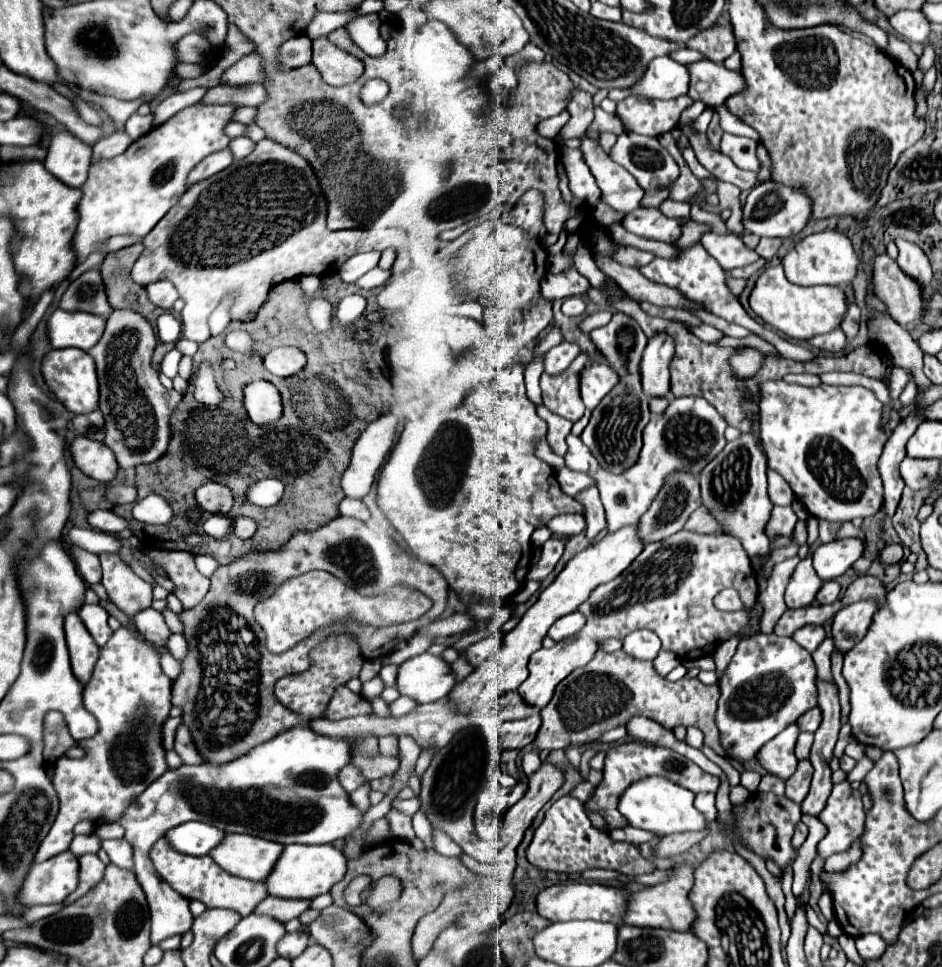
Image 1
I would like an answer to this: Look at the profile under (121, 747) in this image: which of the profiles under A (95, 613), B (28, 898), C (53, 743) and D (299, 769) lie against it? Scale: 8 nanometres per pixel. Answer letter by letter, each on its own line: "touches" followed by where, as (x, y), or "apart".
A: touches (108, 640)
B: touches (50, 857)
C: touches (57, 759)
D: touches (140, 794)

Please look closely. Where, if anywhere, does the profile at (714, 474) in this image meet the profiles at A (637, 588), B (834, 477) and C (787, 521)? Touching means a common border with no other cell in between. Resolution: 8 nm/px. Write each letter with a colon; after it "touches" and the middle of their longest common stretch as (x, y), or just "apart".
A: touches (734, 537)
B: touches (762, 450)
C: touches (766, 526)

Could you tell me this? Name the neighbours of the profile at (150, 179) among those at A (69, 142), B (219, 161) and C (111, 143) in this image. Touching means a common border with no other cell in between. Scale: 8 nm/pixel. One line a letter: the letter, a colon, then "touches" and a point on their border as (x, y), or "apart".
A: touches (87, 176)
B: touches (200, 161)
C: touches (114, 156)

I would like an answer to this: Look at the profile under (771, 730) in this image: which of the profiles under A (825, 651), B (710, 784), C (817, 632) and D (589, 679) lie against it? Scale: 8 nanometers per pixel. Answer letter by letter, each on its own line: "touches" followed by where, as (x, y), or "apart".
A: touches (815, 664)
B: apart
C: touches (800, 645)
D: touches (716, 724)

